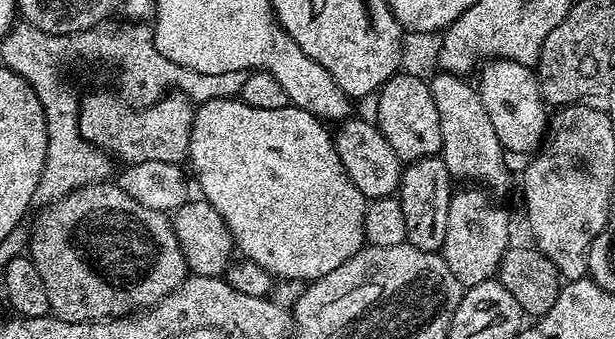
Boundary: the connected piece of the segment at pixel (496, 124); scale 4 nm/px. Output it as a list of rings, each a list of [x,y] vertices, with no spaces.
[[[494,58],[480,67],[480,74],[479,89],[483,108],[487,108],[487,117],[491,120],[491,128],[495,128],[495,136],[499,136],[501,145],[510,155],[532,155],[542,145],[551,122],[551,114],[541,96],[536,73],[518,62]]]

